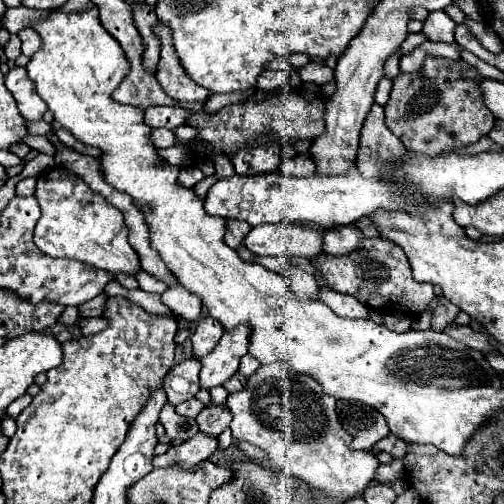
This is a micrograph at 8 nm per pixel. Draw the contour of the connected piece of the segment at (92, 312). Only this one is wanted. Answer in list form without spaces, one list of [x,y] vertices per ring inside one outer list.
[[[105,293],[97,295],[95,299],[89,299],[87,303],[81,305],[81,315],[83,317],[101,317],[105,313],[107,299],[109,299],[109,295],[105,295]]]

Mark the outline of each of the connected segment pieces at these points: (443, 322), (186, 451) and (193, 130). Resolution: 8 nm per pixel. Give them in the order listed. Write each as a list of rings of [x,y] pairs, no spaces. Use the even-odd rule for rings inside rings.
[[[443,299],[443,303],[439,307],[435,307],[433,317],[431,317],[431,329],[433,331],[443,331],[449,323],[455,321],[459,313],[459,307],[455,307],[453,303],[449,303],[447,299]]]
[[[197,433],[195,437],[187,439],[181,445],[173,445],[165,455],[157,455],[153,458],[153,467],[169,467],[169,465],[181,465],[181,467],[193,467],[207,459],[211,453],[219,449],[219,439],[211,435]]]
[[[183,125],[183,127],[177,127],[175,129],[175,135],[177,135],[177,141],[179,141],[177,145],[183,145],[183,143],[195,139],[199,135],[199,129],[197,127],[191,127],[191,125]]]

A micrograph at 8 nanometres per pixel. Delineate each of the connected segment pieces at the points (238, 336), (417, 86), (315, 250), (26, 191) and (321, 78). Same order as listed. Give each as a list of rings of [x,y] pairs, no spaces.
[[[245,325],[235,327],[231,333],[223,333],[217,347],[201,359],[203,367],[199,373],[201,389],[213,389],[223,385],[239,369],[239,359],[247,353],[249,331]]]
[[[429,55],[423,61],[423,67],[419,71],[399,73],[393,79],[393,91],[391,91],[391,97],[385,105],[385,123],[403,141],[407,151],[419,151],[429,157],[435,157],[443,151],[451,151],[457,145],[477,143],[495,125],[495,117],[491,115],[491,111],[483,103],[483,95],[481,95],[481,87],[479,87],[481,79],[485,79],[485,77],[475,67],[465,63],[463,59],[453,61],[453,59]]]
[[[263,225],[253,227],[245,237],[245,247],[257,255],[291,255],[315,259],[323,253],[323,233],[305,225]]]
[[[25,177],[17,183],[17,193],[19,195],[35,195],[35,183],[37,183],[37,177]]]
[[[307,63],[301,71],[301,79],[307,83],[315,83],[315,85],[325,85],[329,81],[333,81],[333,69],[327,67],[327,65],[321,65],[321,63]]]

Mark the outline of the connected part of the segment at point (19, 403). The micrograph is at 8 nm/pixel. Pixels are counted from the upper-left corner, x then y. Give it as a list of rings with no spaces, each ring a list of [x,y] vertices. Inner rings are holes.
[[[23,395],[23,397],[19,397],[19,399],[15,399],[9,407],[7,407],[7,415],[11,415],[11,417],[17,417],[27,405],[31,403],[31,395]]]

